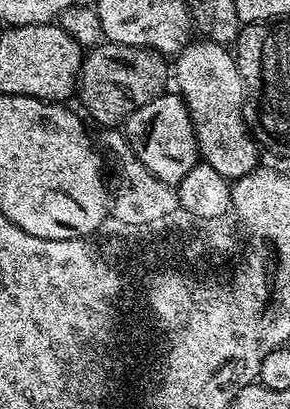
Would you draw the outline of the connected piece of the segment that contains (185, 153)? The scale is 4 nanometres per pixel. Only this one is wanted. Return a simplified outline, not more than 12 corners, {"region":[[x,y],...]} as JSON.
{"region":[[164,92],[125,118],[127,143],[178,187],[201,160],[191,113]]}

